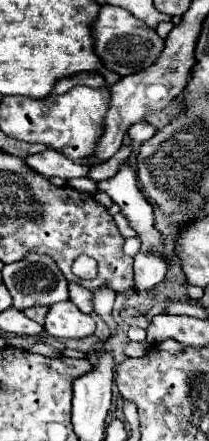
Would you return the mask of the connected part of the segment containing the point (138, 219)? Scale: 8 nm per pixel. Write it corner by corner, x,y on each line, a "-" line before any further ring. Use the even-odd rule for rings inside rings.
122,164
114,178
98,182
98,190
106,192
112,198
112,202
120,206
120,212
128,218
130,226
138,232
138,238
142,240
142,250
154,250
156,254
162,254
160,232
154,228
152,206
138,190
134,168

